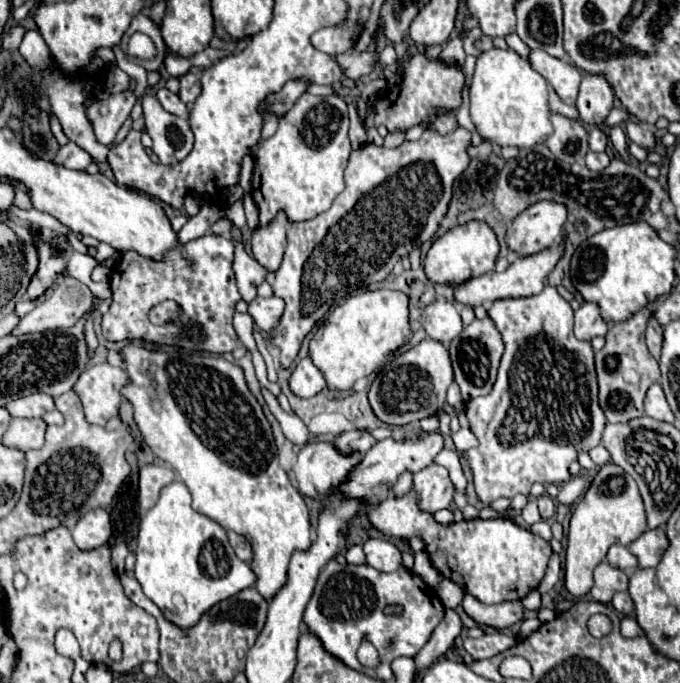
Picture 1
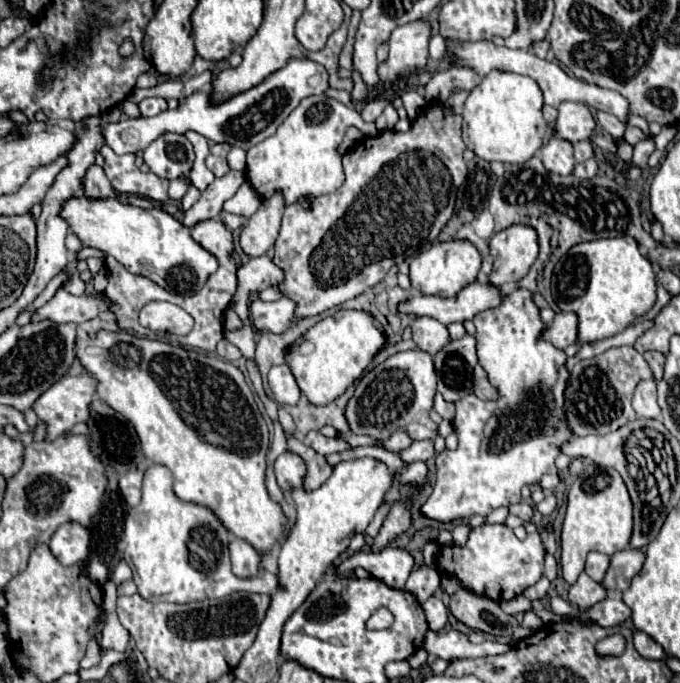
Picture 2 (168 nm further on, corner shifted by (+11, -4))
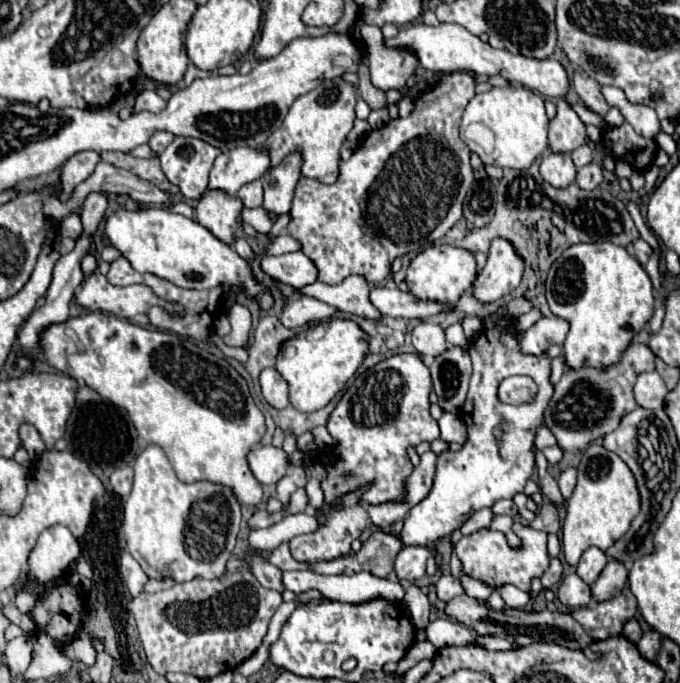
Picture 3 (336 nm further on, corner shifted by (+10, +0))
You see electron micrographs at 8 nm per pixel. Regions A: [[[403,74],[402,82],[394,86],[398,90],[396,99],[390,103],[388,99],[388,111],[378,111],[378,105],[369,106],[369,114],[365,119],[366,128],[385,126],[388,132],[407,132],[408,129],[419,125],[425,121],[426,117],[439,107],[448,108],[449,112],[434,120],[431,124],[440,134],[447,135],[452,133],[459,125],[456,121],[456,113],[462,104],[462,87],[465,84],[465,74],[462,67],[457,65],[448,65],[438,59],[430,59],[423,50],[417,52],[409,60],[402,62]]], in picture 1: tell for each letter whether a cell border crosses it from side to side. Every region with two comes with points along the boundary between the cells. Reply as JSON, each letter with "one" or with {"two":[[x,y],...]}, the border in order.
{"A":"one"}

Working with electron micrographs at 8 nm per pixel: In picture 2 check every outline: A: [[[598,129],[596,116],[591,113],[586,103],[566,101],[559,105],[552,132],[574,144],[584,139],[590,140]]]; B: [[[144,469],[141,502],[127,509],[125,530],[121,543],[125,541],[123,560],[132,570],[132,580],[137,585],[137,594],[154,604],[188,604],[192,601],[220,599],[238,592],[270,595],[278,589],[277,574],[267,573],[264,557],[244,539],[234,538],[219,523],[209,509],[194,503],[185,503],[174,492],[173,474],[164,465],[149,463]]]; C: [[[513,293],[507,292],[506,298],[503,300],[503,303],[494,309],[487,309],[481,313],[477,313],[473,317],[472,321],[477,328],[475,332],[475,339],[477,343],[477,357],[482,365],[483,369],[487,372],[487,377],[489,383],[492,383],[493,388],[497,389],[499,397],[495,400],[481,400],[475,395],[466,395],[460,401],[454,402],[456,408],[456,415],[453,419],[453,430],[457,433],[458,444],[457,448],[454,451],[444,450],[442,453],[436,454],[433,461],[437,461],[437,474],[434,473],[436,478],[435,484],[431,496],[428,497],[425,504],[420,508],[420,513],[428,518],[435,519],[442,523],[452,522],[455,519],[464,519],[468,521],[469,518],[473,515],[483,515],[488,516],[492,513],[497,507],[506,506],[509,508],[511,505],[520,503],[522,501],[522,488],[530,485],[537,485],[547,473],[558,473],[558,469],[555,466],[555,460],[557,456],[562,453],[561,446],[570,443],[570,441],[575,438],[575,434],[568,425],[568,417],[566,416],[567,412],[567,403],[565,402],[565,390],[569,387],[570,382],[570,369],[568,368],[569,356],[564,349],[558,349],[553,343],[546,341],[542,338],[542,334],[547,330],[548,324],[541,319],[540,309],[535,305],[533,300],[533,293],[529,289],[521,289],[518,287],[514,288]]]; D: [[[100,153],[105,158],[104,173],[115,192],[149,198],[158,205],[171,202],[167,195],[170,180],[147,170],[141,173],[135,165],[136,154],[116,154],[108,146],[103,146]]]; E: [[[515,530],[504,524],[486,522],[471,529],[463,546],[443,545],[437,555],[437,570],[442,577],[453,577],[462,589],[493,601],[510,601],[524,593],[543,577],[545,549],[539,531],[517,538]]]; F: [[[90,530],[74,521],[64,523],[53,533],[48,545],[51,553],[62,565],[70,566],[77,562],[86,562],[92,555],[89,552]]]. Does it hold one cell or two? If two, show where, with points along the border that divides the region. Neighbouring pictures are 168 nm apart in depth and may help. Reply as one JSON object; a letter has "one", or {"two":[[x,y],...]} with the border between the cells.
{"A":"one","B":{"two":[[233,537],[227,546],[231,571],[233,573],[239,576],[252,577],[263,565]]},"C":"one","D":"one","E":"one","F":"one"}

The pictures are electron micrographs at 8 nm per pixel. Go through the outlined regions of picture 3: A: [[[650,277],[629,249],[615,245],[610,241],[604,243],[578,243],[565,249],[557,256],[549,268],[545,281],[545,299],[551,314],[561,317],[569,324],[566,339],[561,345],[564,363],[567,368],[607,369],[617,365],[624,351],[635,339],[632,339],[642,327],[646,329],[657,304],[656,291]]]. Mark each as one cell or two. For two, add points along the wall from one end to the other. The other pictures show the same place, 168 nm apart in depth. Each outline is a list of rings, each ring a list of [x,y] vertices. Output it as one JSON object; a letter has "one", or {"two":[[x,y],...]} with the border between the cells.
{"A":"one"}

